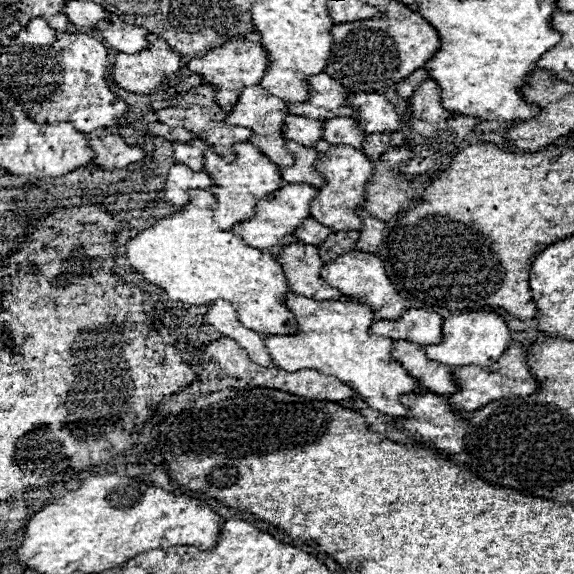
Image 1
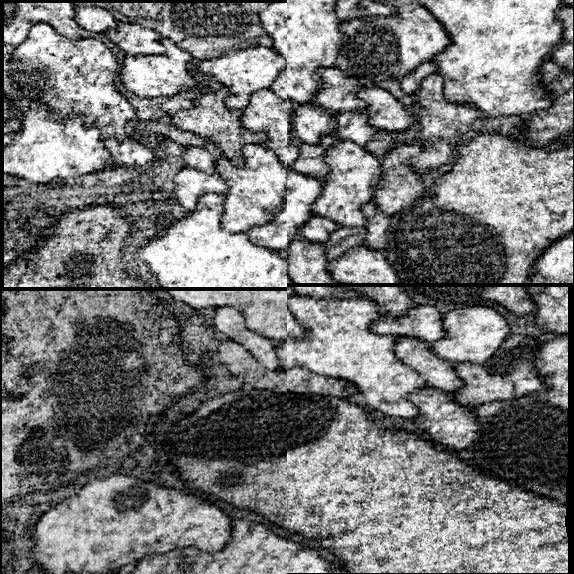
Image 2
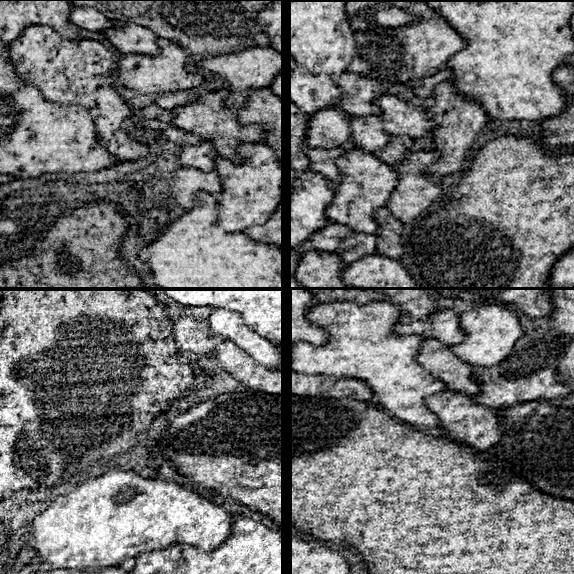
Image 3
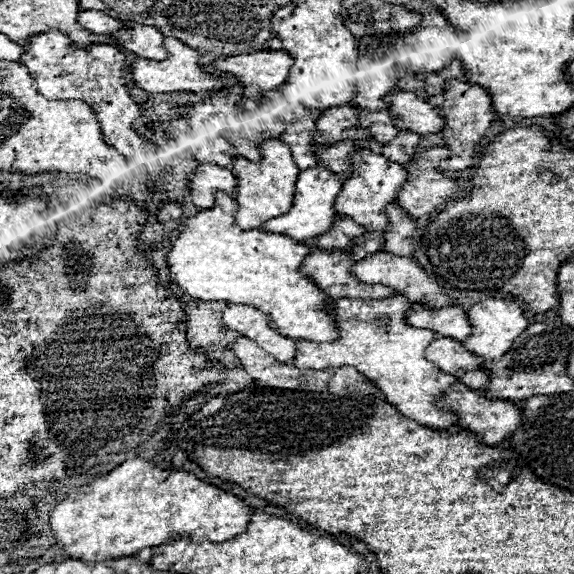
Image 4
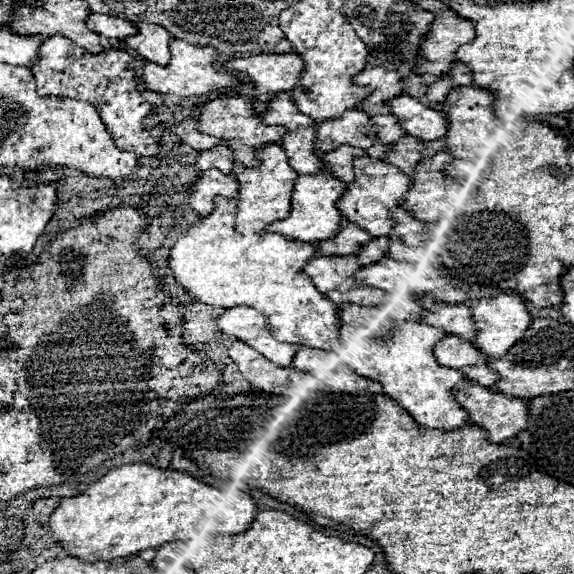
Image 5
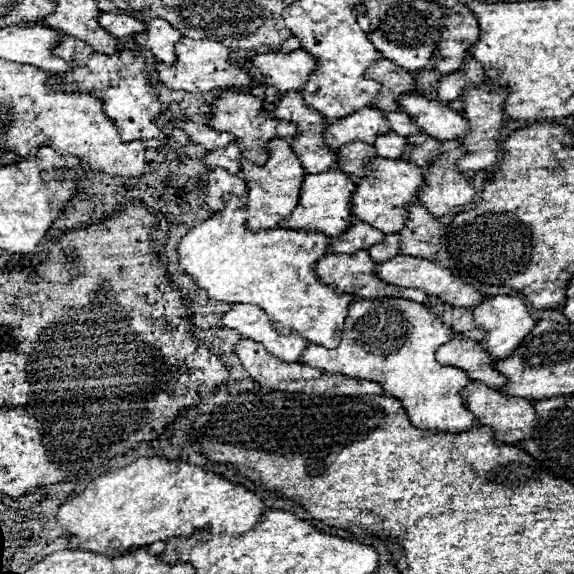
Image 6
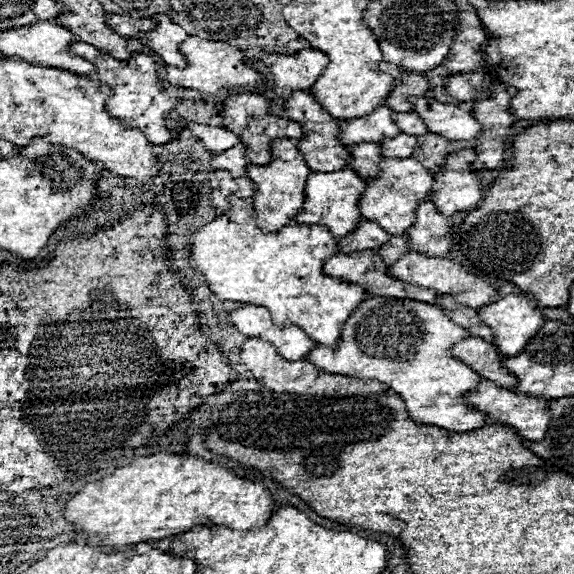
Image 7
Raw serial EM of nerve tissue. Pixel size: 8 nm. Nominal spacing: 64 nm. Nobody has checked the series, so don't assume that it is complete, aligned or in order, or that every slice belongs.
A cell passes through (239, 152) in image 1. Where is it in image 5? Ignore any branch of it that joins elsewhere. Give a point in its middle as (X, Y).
(265, 193)

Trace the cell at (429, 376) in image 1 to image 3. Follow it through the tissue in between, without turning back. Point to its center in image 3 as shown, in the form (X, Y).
(435, 358)

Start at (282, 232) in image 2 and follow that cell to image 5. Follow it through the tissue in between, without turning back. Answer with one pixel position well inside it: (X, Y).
(315, 216)

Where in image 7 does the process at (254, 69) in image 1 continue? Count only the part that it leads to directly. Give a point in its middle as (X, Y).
(298, 72)

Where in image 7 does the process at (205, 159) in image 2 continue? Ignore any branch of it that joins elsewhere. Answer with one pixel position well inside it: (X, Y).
(234, 161)

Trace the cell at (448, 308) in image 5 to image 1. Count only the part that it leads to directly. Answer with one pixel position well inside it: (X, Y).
(420, 327)

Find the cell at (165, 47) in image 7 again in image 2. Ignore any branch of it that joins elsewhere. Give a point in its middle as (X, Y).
(132, 40)

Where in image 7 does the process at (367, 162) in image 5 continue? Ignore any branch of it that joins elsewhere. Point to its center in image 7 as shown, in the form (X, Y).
(390, 200)

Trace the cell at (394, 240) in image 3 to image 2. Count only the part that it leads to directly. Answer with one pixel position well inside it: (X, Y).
(378, 225)

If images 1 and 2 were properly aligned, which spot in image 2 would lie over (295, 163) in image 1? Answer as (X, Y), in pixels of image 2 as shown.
(293, 158)

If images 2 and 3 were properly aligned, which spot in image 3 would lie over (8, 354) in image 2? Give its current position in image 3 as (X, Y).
(0, 353)

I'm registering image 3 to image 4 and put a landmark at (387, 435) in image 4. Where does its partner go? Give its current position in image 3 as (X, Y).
(387, 440)

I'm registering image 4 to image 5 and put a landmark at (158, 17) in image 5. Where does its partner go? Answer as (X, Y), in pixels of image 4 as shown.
(156, 16)

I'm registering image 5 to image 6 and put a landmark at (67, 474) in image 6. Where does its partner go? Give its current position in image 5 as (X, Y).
(65, 477)

